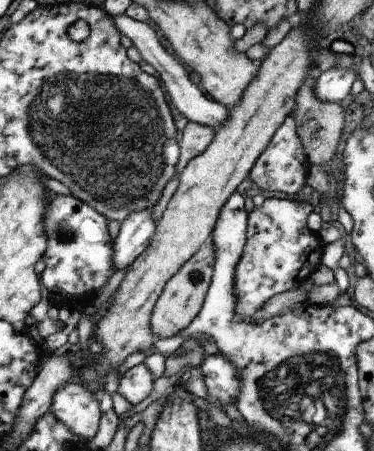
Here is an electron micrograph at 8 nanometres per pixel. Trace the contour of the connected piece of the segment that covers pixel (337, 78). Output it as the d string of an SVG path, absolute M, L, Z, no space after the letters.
M326 70L320 71L315 80L315 96L321 102L338 102L345 99L351 92L353 82L358 79L358 74L355 70Z

